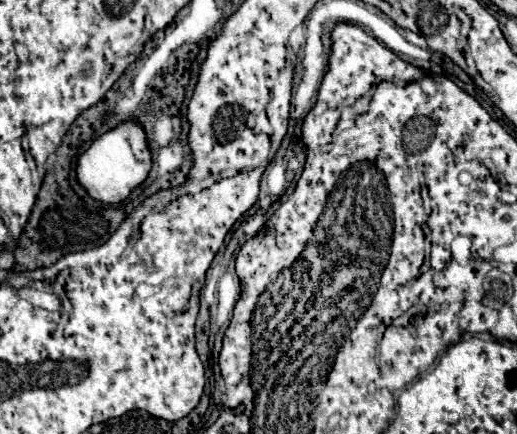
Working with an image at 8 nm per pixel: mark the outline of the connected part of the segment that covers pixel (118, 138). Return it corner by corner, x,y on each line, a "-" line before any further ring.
123,122
111,132
99,136
91,148
79,158
77,178
91,198
101,202
121,202
133,188
137,188
151,170
151,150
147,148
147,136
135,122

